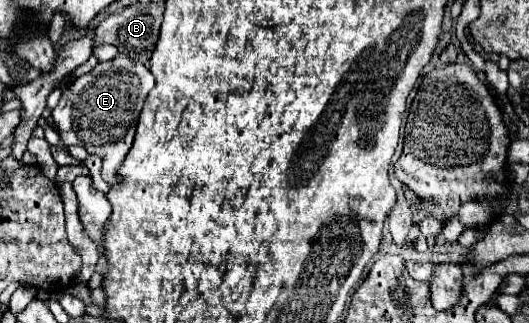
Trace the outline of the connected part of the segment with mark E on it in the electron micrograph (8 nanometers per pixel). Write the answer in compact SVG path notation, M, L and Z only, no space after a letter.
M117 55L107 63L97 63L93 71L77 77L73 85L63 93L57 107L51 111L63 143L67 147L81 145L89 155L101 157L101 175L111 185L117 183L117 171L133 145L137 119L153 85L155 79L143 63L125 55Z

